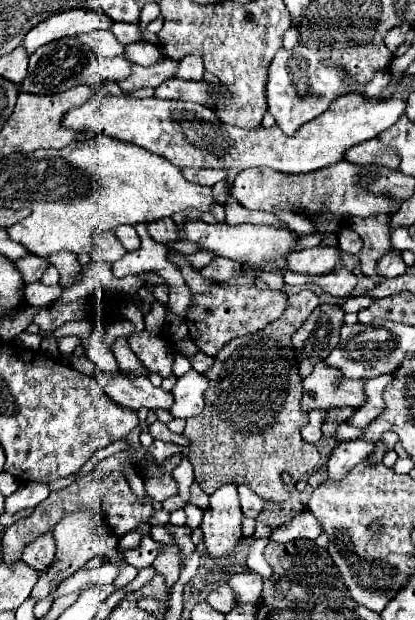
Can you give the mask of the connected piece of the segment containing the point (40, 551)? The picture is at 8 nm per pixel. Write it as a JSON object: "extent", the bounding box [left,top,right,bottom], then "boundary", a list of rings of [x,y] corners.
{"extent":[23,530,55,570],"boundary":[[[53,530],[45,532],[43,536],[35,538],[27,548],[23,548],[23,562],[27,562],[35,570],[45,570],[51,564],[51,558],[55,556],[55,538]]]}

